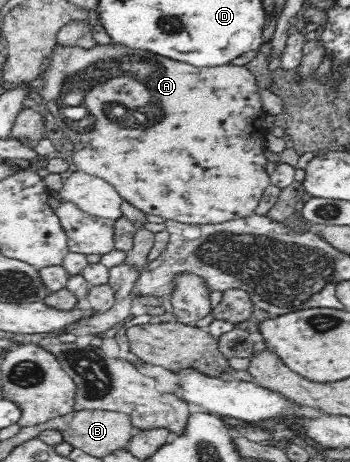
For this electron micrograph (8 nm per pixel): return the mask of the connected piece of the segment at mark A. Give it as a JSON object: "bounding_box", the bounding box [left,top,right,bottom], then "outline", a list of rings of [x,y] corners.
{"bounding_box":[41,44,270,224],"outline":[[[117,44],[97,45],[90,49],[81,47],[56,47],[52,57],[47,61],[42,77],[45,86],[41,91],[42,99],[55,117],[57,127],[73,142],[72,166],[77,171],[97,176],[115,187],[116,192],[143,213],[155,214],[167,220],[176,220],[185,224],[219,224],[227,220],[235,220],[253,214],[257,208],[263,191],[269,184],[270,175],[265,171],[267,159],[262,144],[267,129],[264,126],[265,112],[262,110],[259,86],[253,74],[244,66],[231,64],[217,67],[197,67],[177,60],[169,60],[157,54],[139,54],[125,50]]]}

